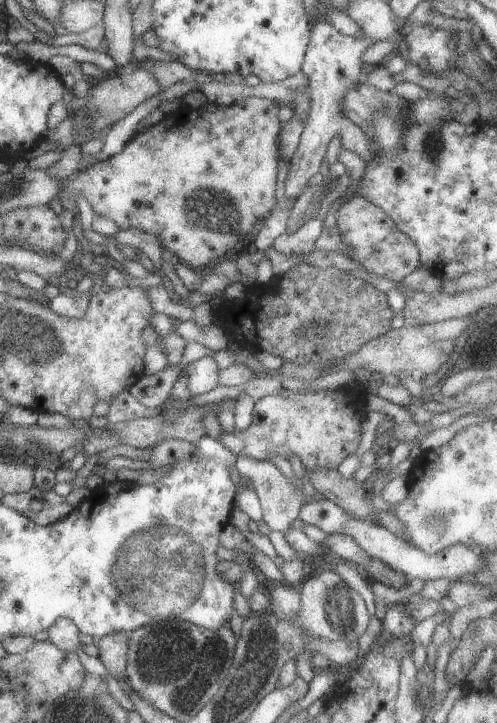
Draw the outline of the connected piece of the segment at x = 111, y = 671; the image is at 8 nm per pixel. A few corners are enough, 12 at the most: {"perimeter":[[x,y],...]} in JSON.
{"perimeter":[[109,632],[94,644],[107,674],[124,676],[127,633]]}

